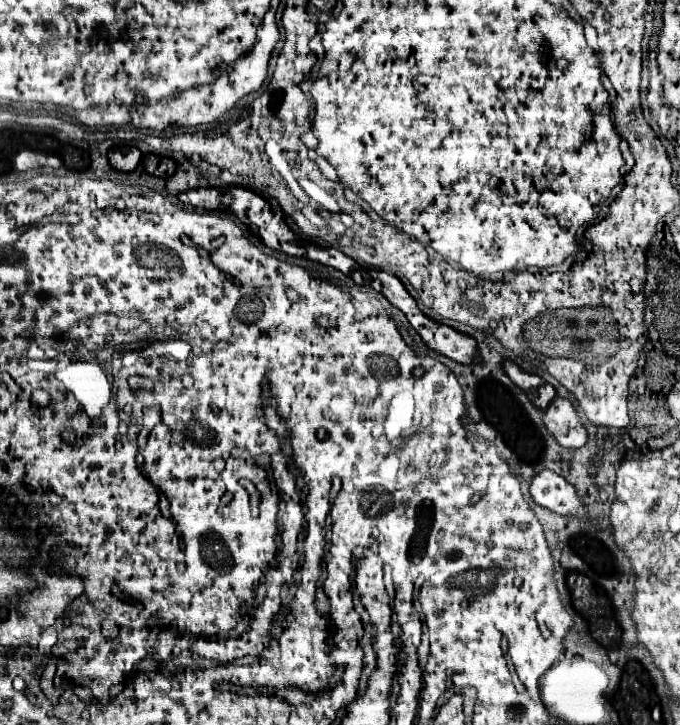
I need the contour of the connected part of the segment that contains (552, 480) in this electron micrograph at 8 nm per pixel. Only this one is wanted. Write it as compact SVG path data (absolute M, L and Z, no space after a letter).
M541 471L533 475L529 493L535 503L539 503L541 507L547 507L553 513L575 515L581 519L587 517L587 511L579 501L575 489L561 475L553 471Z

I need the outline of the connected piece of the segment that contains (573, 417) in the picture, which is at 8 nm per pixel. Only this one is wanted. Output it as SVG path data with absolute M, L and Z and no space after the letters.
M555 397L549 403L549 407L543 411L543 423L561 447L577 449L577 447L585 445L585 441L587 441L587 431L585 431L583 423L579 421L571 401L567 401L567 399Z

